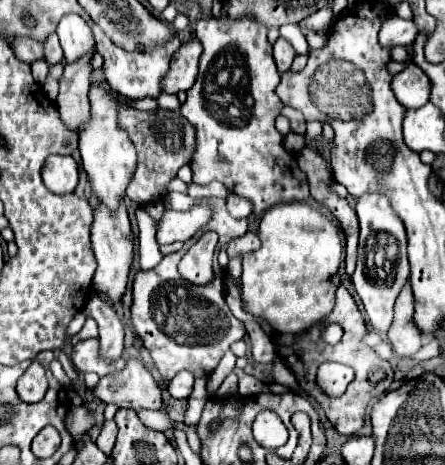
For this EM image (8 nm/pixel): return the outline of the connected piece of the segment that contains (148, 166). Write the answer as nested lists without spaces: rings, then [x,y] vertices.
[[[127,107],[127,111],[121,111],[121,127],[125,127],[129,139],[137,149],[137,171],[127,187],[127,197],[137,205],[151,203],[151,199],[163,199],[165,185],[177,177],[177,171],[187,165],[195,153],[195,127],[177,111],[157,109],[145,113],[131,107]]]

